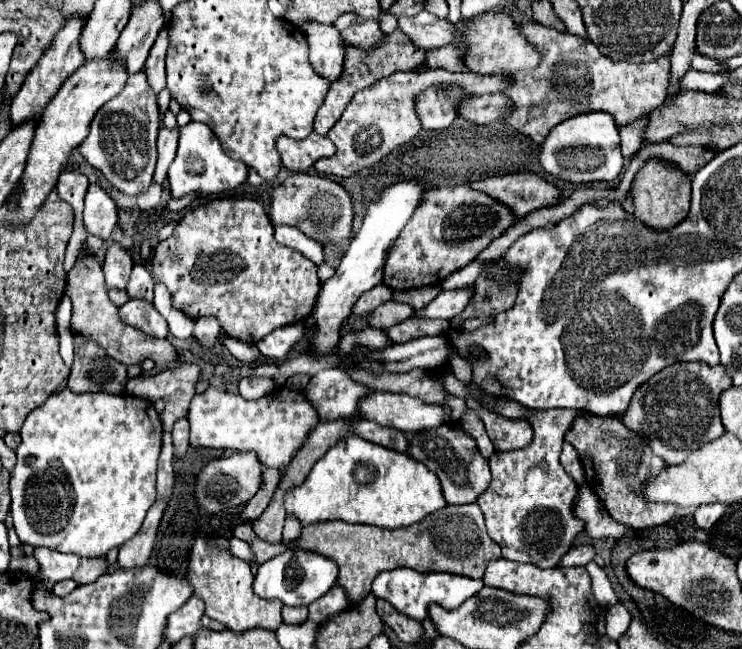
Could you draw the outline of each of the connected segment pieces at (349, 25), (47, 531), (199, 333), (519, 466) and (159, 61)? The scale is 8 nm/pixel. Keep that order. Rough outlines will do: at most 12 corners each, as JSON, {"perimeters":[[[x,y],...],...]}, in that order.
{"perimeters":[[[353,12],[333,26],[345,44],[371,48],[383,36],[377,20]],[[55,392],[11,474],[21,542],[99,558],[155,502],[153,402]],[[215,318],[195,320],[193,338],[207,350],[223,340]],[[529,410],[523,450],[489,458],[477,500],[505,560],[555,568],[583,532],[559,454],[589,412]],[[163,28],[149,52],[143,72],[155,94],[165,88],[165,52]]]}

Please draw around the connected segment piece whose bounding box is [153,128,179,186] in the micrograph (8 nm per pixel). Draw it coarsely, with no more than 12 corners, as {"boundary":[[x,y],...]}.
{"boundary":[[177,128],[159,130],[159,160],[153,182],[165,186],[175,158]]}

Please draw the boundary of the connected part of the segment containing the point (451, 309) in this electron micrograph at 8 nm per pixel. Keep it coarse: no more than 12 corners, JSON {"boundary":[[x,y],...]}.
{"boundary":[[443,290],[413,318],[449,320],[469,304],[473,290]]}

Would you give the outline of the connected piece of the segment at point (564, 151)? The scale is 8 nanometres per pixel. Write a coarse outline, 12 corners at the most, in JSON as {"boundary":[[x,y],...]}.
{"boundary":[[605,112],[557,124],[539,166],[563,182],[611,182],[623,170]]}

